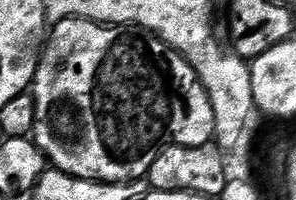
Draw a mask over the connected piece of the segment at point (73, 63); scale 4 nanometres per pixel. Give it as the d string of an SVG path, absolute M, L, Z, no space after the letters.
M63 19L50 28L45 40L39 67L35 70L33 84L35 97L35 144L43 151L48 164L54 170L64 171L78 179L92 179L94 183L126 183L146 176L148 169L166 147L205 147L215 138L215 113L209 101L209 93L197 77L197 73L167 43L163 43L149 31L132 29L127 25L94 23L88 19Z

